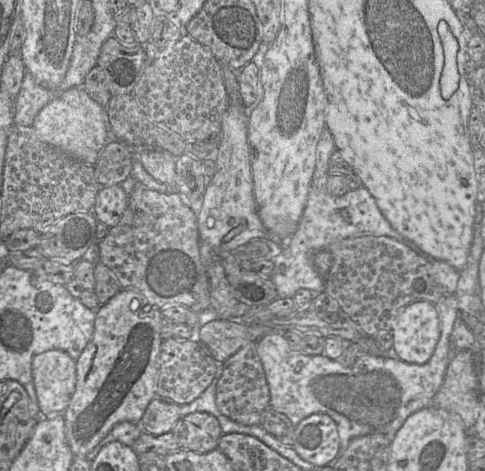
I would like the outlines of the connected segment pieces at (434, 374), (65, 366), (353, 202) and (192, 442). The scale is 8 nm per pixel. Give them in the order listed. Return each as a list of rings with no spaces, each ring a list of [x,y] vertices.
[[[431,260],[446,296],[435,304],[439,312],[440,338],[428,362],[424,364],[408,363],[391,354],[387,356],[366,355],[358,358],[352,366],[346,367],[336,360],[329,359],[324,354],[306,355],[295,352],[289,347],[283,333],[269,333],[257,340],[257,352],[266,375],[270,392],[270,407],[286,415],[294,426],[312,414],[328,414],[337,425],[341,454],[346,450],[350,441],[358,436],[381,433],[393,438],[412,413],[429,406],[444,381],[448,364],[458,352],[451,349],[451,336],[454,323],[461,312],[456,294],[454,294],[460,271],[446,261]]]
[[[48,350],[33,357],[32,376],[40,416],[63,414],[76,388],[76,361],[62,350]]]
[[[327,127],[321,133],[316,148],[315,170],[310,184],[307,202],[294,233],[280,247],[275,249],[271,260],[274,263],[274,271],[271,276],[277,295],[280,298],[292,298],[299,289],[308,289],[312,293],[324,290],[325,279],[313,264],[314,254],[336,241],[359,236],[388,236],[398,241],[406,242],[389,223],[378,208],[374,197],[363,185],[357,189],[349,189],[342,196],[332,196],[326,190],[329,172],[329,160],[336,150],[333,136]]]
[[[195,412],[181,417],[171,432],[182,450],[200,454],[217,449],[223,435],[217,418],[206,412]]]

